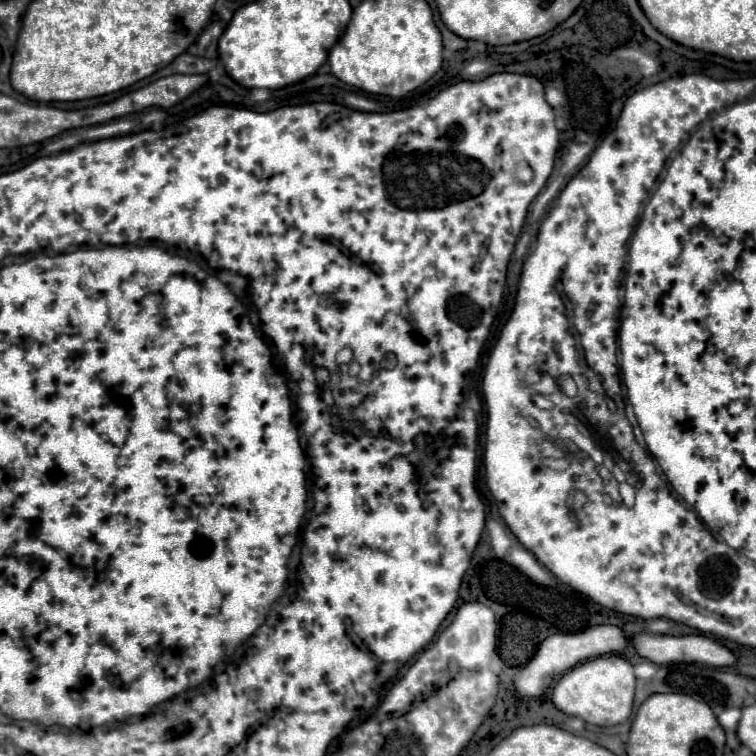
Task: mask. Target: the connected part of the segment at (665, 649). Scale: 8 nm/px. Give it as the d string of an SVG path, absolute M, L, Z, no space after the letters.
M637 633L631 637L631 645L635 647L637 655L663 665L663 663L703 663L713 667L733 665L737 659L735 655L703 635L649 635Z

